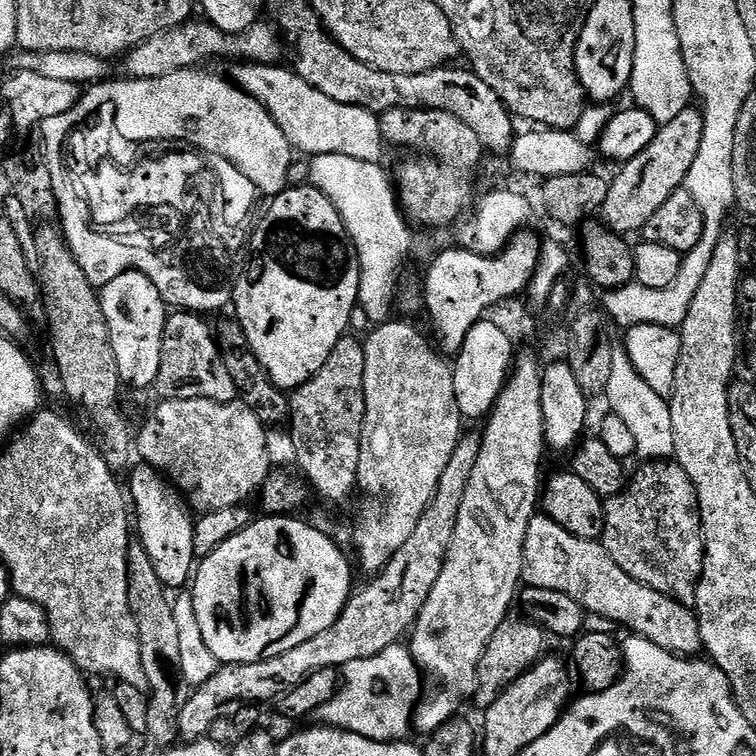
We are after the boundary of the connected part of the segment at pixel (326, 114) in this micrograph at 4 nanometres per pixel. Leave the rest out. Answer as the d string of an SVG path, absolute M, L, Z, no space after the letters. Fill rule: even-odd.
M240 62L235 67L230 73L232 83L270 113L297 153L302 152L300 154L308 158L322 154L346 154L346 158L358 158L371 164L383 161L386 141L377 113L362 106L350 106L346 102L326 98L322 90L314 90L314 86L310 86L310 82L302 79L291 67L251 62Z

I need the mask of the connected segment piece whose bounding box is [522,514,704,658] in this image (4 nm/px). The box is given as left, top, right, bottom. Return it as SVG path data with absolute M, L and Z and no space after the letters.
M537 514L526 530L522 580L529 588L558 590L558 594L574 598L585 613L592 615L593 612L612 624L621 624L629 628L629 633L654 642L654 646L662 646L675 656L696 658L704 652L700 623L687 603L639 584L610 558L603 543L578 538L570 530L562 530L549 516Z

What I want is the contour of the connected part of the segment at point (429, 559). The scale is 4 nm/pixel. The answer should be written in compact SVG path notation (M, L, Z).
M468 430L463 433L438 481L436 496L426 506L414 532L388 564L369 579L372 581L361 592L360 589L353 591L338 622L334 622L330 630L314 634L314 638L302 642L302 646L286 650L286 654L258 662L217 667L213 676L188 697L176 723L181 741L203 740L218 718L231 720L243 707L265 706L271 700L279 702L286 694L290 694L290 690L294 690L294 686L302 686L310 674L327 668L342 670L350 662L374 658L382 654L382 650L399 645L403 641L400 639L409 635L422 606L426 606L426 598L430 598L430 590L434 590L434 582L438 582L438 574L442 574L442 566L448 560L454 526L458 522L458 506L462 506L466 482L470 482L474 462L478 462L480 438L479 431Z

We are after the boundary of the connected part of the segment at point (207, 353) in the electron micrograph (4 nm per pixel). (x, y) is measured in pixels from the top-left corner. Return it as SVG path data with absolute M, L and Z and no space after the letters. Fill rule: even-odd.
M176 310L169 315L164 327L162 366L158 366L158 378L154 385L157 397L166 400L206 398L229 404L237 399L236 387L226 371L226 362L220 357L213 325L207 324L203 315L191 310Z

